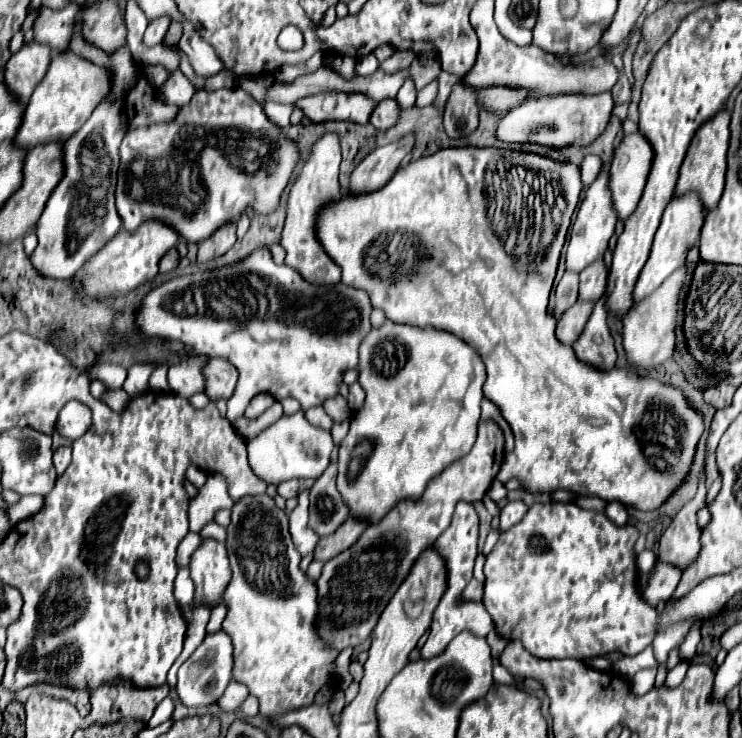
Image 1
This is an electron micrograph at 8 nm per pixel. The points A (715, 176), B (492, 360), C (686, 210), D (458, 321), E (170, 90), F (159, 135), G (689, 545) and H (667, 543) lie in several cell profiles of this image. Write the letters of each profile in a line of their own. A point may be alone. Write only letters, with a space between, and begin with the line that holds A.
A
B D
C
E
F
G H

